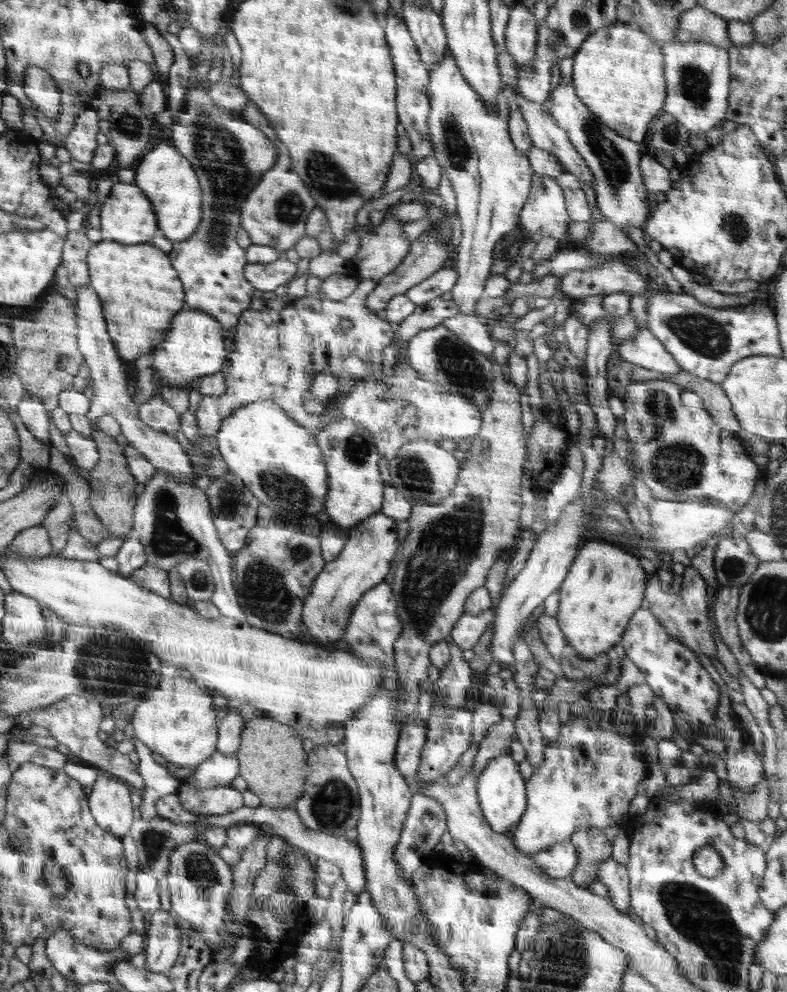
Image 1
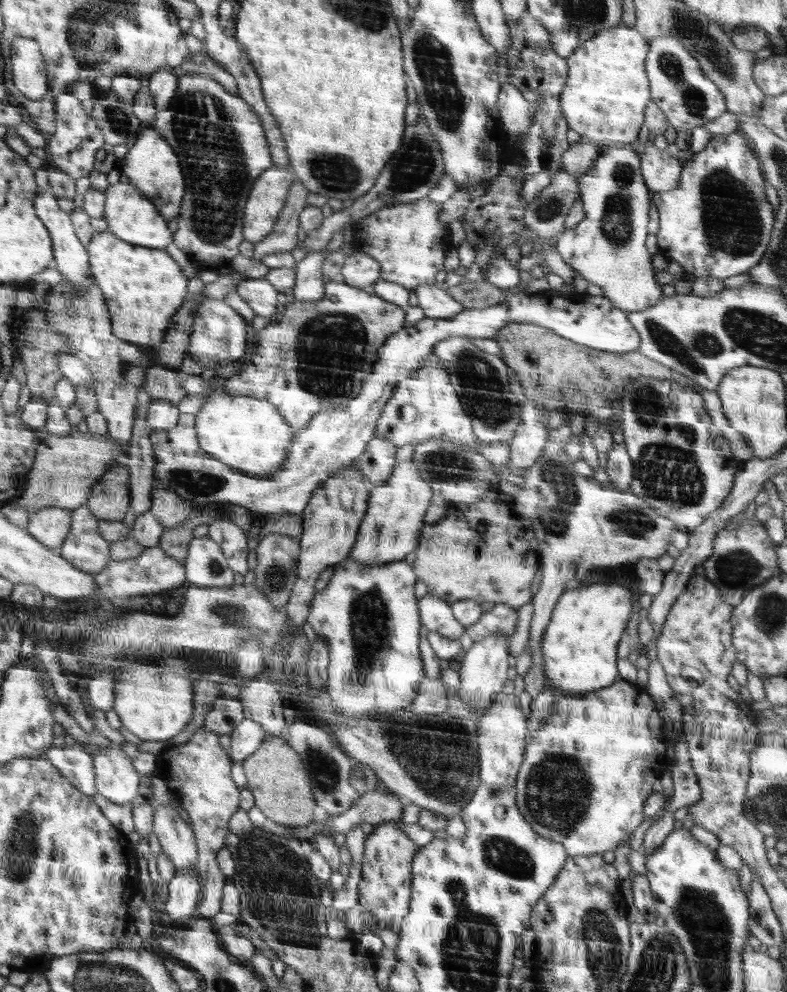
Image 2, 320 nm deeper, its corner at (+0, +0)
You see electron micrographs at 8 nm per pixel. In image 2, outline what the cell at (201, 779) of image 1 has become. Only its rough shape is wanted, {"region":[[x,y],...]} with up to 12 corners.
{"region":[[243,718],[229,734],[227,751],[243,762],[267,734],[259,722]]}

